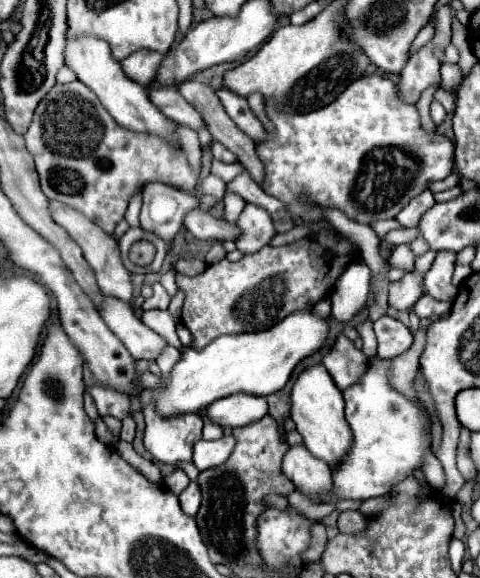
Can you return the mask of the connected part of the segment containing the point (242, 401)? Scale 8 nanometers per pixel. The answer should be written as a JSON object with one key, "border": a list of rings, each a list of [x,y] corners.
{"border":[[[238,392],[238,396],[228,396],[226,400],[218,400],[210,404],[208,418],[218,426],[246,426],[254,420],[260,420],[268,414],[268,402],[264,396],[246,396],[246,392]]]}

